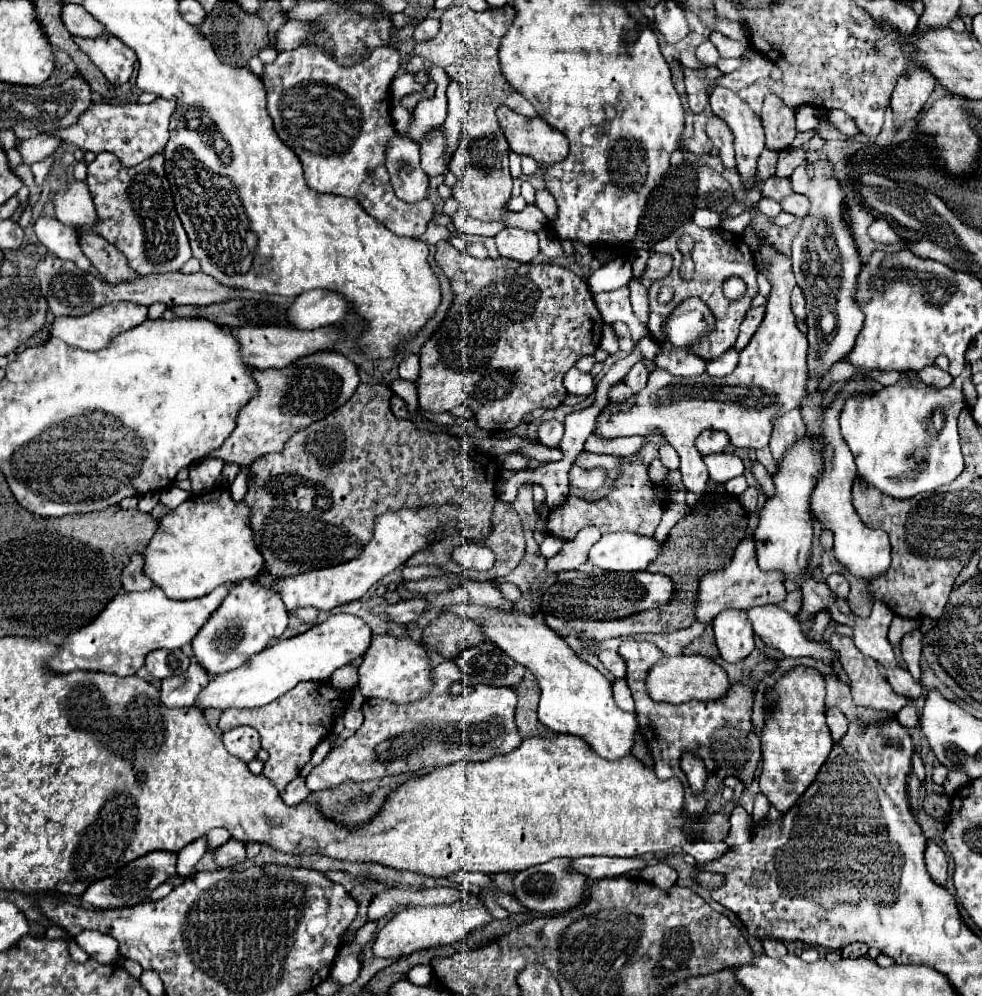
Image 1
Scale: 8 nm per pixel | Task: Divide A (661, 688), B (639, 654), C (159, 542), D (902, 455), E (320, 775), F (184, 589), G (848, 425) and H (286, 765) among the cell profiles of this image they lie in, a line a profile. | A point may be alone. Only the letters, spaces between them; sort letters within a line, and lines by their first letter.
A
B
C F
D G
E
H

